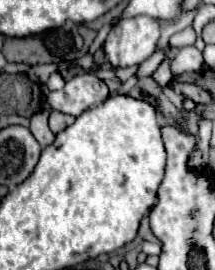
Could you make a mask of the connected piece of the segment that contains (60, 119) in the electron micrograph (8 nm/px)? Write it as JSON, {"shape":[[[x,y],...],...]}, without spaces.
{"shape":[[[51,111],[51,115],[49,115],[49,129],[51,129],[53,133],[59,133],[59,131],[63,131],[67,125],[71,125],[71,121],[73,121],[71,115],[63,115],[61,111]]]}

